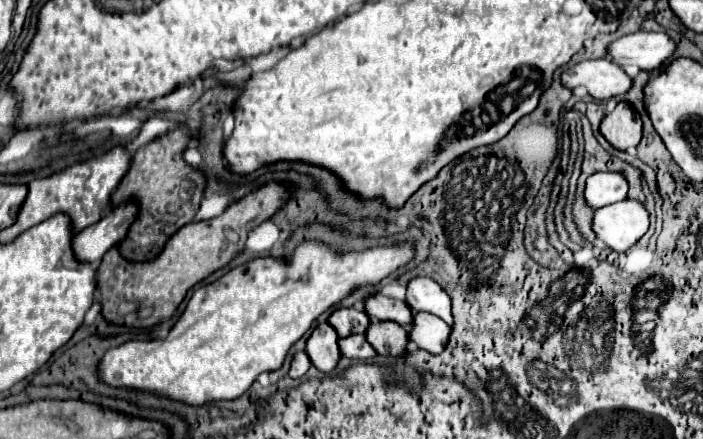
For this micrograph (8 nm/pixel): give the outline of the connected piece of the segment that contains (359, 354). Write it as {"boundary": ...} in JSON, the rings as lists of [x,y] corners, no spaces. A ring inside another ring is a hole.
{"boundary":[[[352,335],[352,337],[340,339],[340,351],[342,351],[342,357],[348,357],[348,359],[368,359],[376,355],[376,351],[372,349],[372,345],[368,345],[364,335]]]}

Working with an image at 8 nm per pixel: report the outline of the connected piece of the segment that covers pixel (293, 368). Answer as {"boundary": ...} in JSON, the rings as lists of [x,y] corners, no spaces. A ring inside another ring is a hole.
{"boundary":[[[296,353],[294,357],[292,357],[292,365],[290,365],[290,377],[292,379],[300,379],[306,371],[308,371],[308,367],[310,367],[310,359],[308,359],[308,355],[306,353]]]}

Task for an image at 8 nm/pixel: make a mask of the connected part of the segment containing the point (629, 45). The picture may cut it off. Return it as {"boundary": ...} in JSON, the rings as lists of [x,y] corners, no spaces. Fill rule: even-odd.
{"boundary":[[[636,31],[612,41],[606,47],[606,57],[620,67],[636,65],[652,73],[652,69],[660,69],[672,57],[674,47],[674,41],[666,33]]]}

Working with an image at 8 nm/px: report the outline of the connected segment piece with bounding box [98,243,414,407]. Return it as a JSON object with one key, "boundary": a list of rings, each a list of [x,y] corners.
{"boundary":[[[302,243],[288,263],[276,261],[272,257],[254,259],[234,267],[218,281],[196,289],[186,305],[186,311],[174,323],[170,335],[164,341],[128,341],[116,349],[106,351],[106,355],[98,361],[98,379],[116,389],[144,391],[192,407],[202,407],[212,401],[238,399],[250,389],[260,373],[282,367],[290,347],[310,329],[320,313],[342,301],[346,295],[350,295],[352,289],[382,281],[394,269],[406,265],[412,257],[412,245],[374,247],[362,253],[332,253],[326,245]]]}

